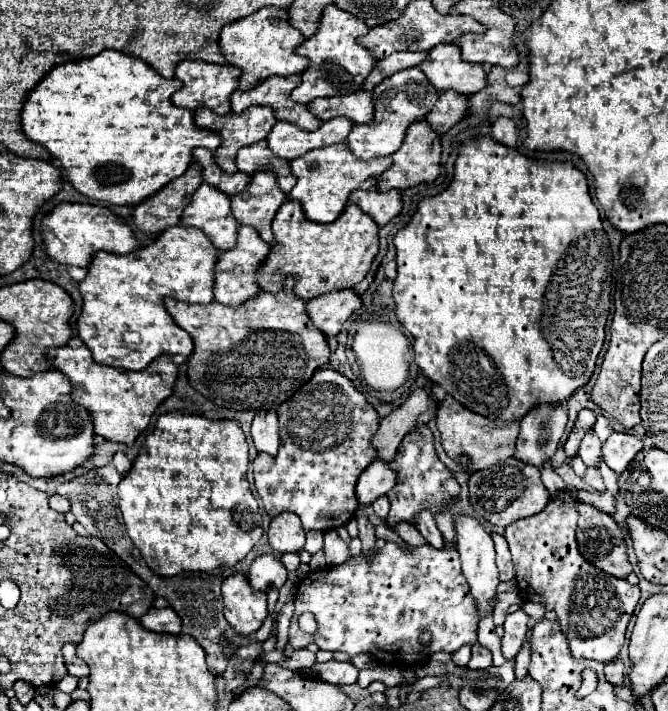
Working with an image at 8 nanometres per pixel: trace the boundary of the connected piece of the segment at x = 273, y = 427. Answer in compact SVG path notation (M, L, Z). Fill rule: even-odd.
M266 412L256 416L252 422L252 440L258 452L266 452L270 456L278 454L280 438L278 438L278 416L276 412Z

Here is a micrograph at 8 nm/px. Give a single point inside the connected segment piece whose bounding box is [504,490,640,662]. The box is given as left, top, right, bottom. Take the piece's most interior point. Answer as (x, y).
(593, 608)

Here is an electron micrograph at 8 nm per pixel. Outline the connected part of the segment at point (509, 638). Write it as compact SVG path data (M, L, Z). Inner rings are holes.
M516 610L508 614L504 622L504 636L502 636L502 654L506 660L512 660L518 654L528 632L528 620L530 616L524 610Z

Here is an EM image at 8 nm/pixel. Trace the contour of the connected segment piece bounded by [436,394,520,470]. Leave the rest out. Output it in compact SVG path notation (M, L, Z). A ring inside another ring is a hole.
M448 394L438 406L436 424L438 424L438 430L442 434L442 446L444 446L446 454L452 460L456 460L458 454L468 454L472 458L470 470L486 470L488 466L496 464L498 460L514 456L514 444L516 444L516 438L518 438L520 420L498 424L496 420L484 418L482 414L476 414L476 412L468 410L466 406L460 406L460 402L456 402Z

